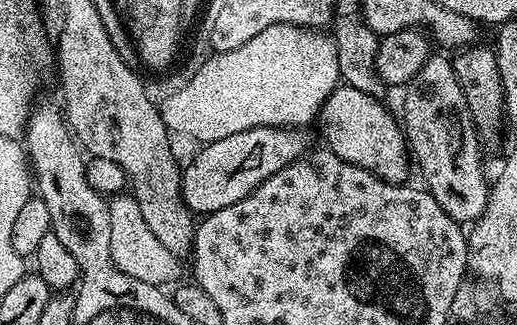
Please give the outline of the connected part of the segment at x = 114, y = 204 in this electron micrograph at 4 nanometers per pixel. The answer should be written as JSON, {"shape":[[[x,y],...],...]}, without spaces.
{"shape":[[[130,193],[116,194],[108,201],[107,207],[111,213],[111,231],[109,232],[109,252],[113,256],[113,264],[125,276],[133,276],[133,280],[141,280],[145,284],[153,284],[160,288],[166,287],[166,282],[174,283],[179,274],[180,259],[145,224],[145,216],[141,216],[141,207]]]}

